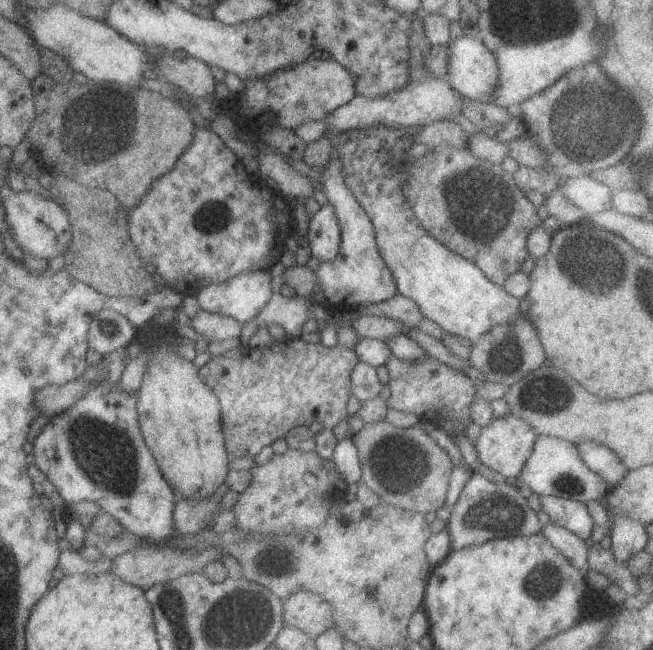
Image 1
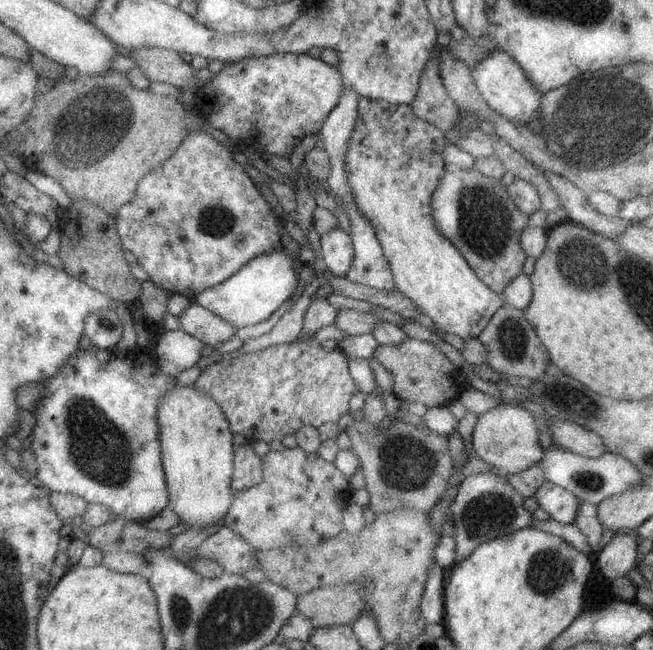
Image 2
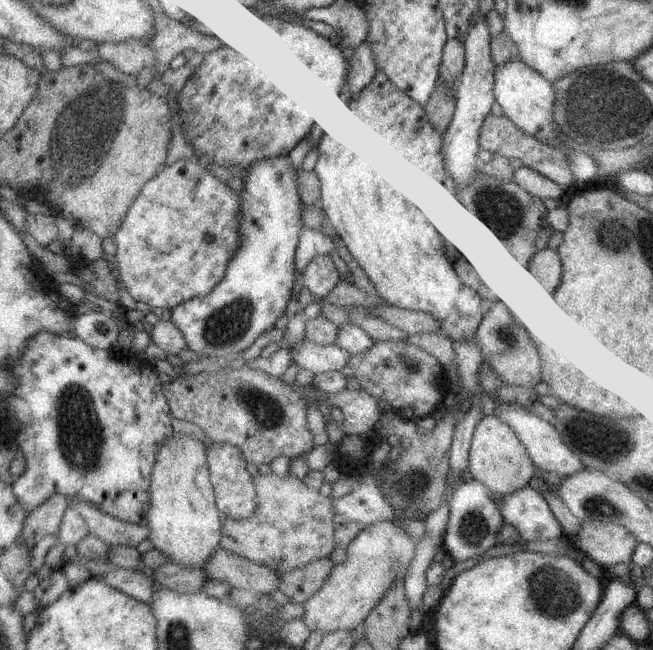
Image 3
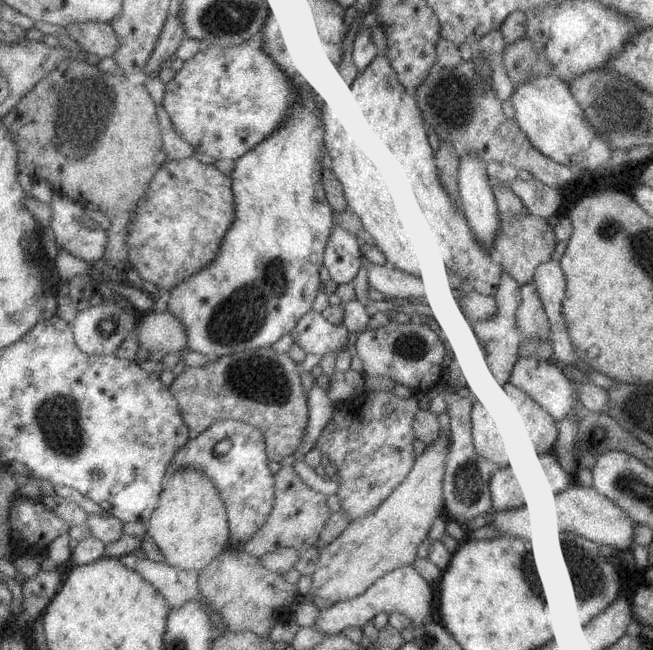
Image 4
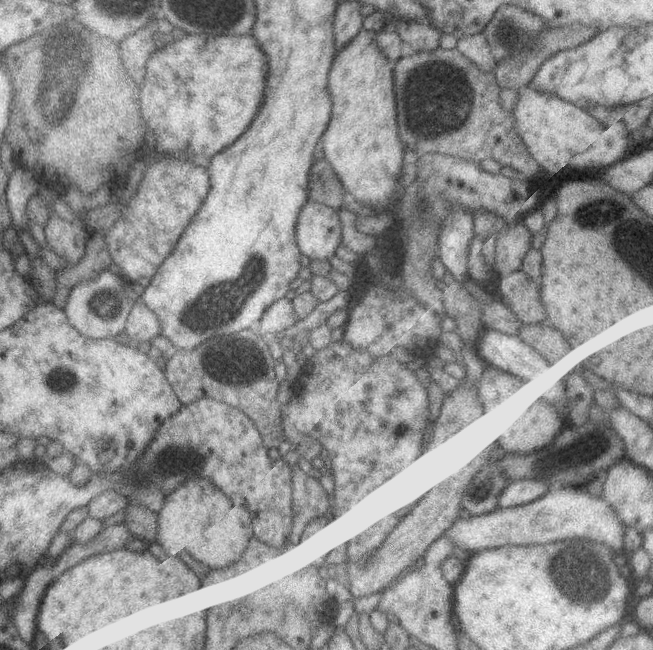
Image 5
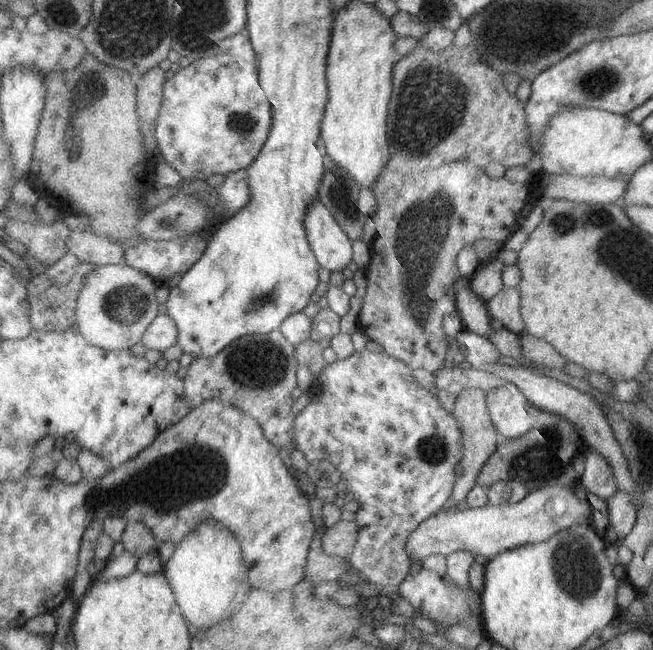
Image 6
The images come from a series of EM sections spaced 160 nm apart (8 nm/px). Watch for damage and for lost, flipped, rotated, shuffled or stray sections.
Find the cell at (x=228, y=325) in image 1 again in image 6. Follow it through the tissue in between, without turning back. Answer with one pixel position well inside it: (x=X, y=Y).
(x=163, y=335)

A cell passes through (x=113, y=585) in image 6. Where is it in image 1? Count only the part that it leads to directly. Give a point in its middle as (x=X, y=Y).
(x=94, y=642)

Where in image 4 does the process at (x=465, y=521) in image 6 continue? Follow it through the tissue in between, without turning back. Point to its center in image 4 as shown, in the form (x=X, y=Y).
(x=577, y=510)

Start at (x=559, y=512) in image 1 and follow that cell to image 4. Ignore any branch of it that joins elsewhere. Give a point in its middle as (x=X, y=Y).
(x=512, y=486)

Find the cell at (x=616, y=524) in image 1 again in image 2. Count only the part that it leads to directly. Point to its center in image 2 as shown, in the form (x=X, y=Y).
(x=619, y=556)

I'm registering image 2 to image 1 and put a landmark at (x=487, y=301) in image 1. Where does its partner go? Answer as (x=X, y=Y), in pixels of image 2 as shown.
(x=484, y=305)

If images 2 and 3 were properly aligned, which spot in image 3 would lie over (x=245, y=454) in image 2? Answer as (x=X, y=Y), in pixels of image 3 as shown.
(x=224, y=472)

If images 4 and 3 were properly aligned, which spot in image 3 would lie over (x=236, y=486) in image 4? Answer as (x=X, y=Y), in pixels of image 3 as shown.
(x=228, y=495)

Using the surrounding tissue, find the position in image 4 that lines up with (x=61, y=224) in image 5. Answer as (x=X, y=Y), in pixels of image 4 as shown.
(x=79, y=231)

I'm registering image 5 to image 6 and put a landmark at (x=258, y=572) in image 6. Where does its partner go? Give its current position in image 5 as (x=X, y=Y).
(x=268, y=533)

